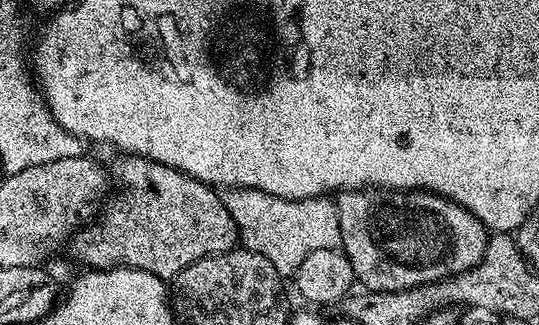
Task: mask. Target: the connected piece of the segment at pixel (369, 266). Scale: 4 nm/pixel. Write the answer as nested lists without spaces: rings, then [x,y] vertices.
[[[353,188],[341,191],[335,197],[335,202],[338,226],[342,226],[340,248],[350,262],[357,281],[369,292],[397,292],[403,288],[417,288],[444,279],[446,273],[464,272],[480,263],[488,245],[490,233],[484,223],[461,204],[455,204],[437,192]]]

